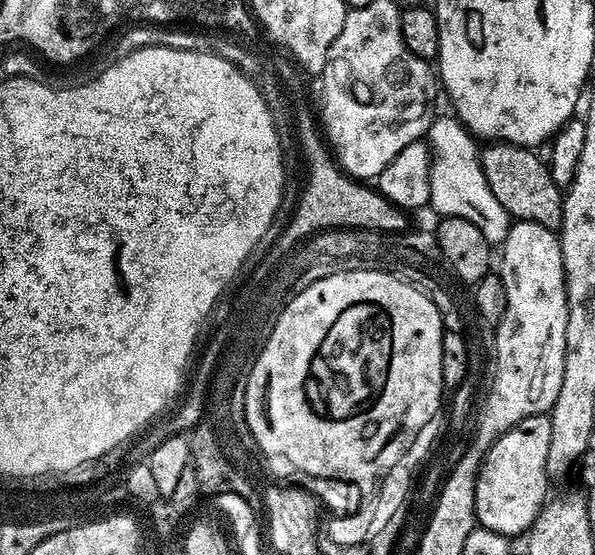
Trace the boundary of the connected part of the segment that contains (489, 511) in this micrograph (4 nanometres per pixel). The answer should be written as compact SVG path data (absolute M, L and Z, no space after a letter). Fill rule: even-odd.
M547 415L526 418L495 440L484 456L480 474L476 477L474 506L479 527L509 538L531 529L550 496L546 458L551 441L552 421Z

